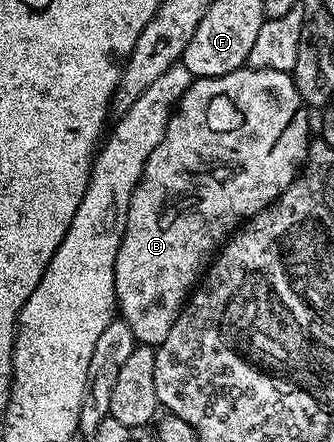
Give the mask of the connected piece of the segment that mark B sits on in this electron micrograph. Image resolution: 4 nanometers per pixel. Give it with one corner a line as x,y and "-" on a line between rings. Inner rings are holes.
244,66
224,76
200,76
192,79
189,90
185,90
185,94
175,106
175,111
171,113
171,120
167,124
167,129
157,146
157,150
153,150
153,154
149,154
149,158
145,162
139,184
133,190
133,198
129,202
129,214
125,222
121,246
117,250
117,262
115,263
117,312
127,323
129,330
133,330
136,341
140,345
157,346
161,342
165,342
165,337
169,335
173,322
178,318
183,305
187,303
196,287
197,281
206,273
219,249
227,243
236,229
246,224
251,217
257,215
261,210
268,208
299,175
299,170
307,158
307,145
313,140
313,124
312,121
311,124
307,121
307,115
309,115
309,109
303,104
290,72
261,70
260,68

